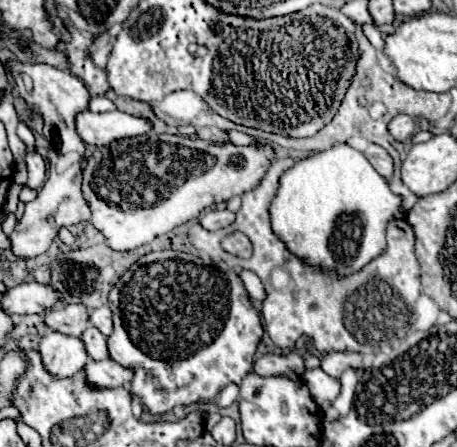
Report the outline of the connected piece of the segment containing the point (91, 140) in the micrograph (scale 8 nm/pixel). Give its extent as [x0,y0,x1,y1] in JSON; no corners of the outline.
[77,110,153,148]

